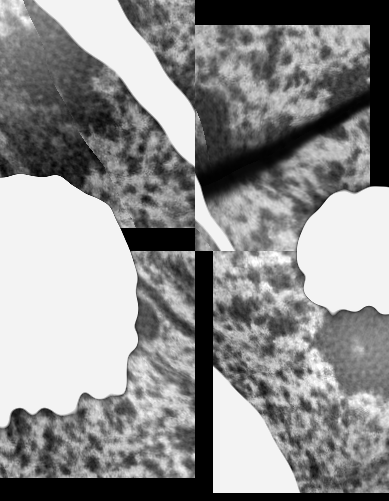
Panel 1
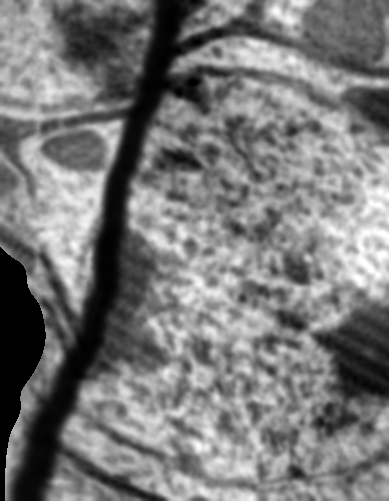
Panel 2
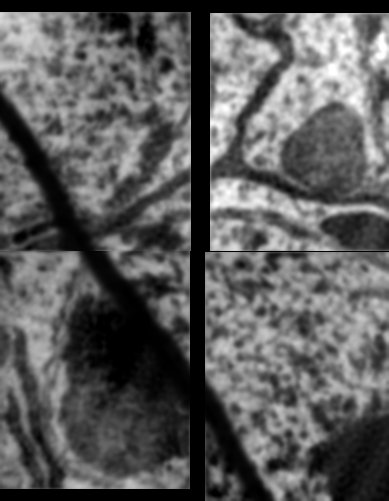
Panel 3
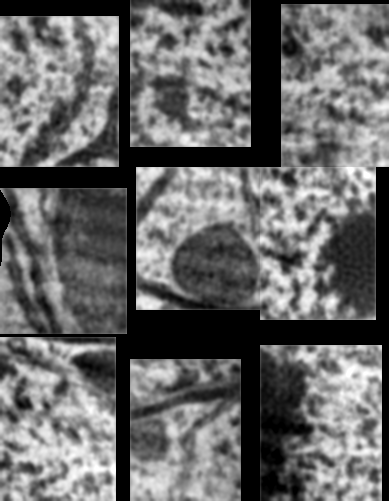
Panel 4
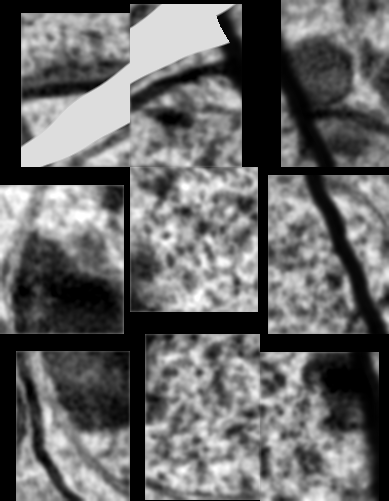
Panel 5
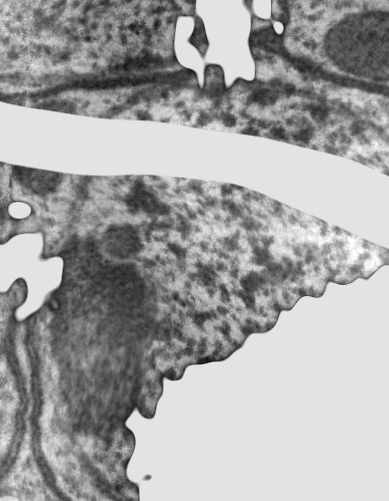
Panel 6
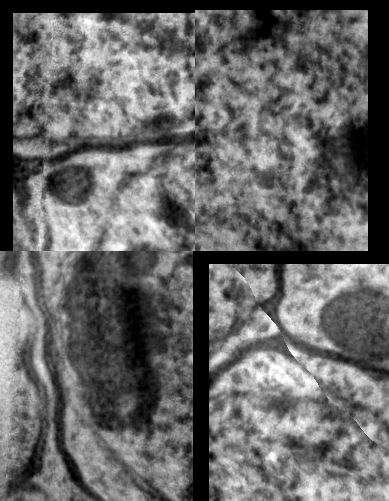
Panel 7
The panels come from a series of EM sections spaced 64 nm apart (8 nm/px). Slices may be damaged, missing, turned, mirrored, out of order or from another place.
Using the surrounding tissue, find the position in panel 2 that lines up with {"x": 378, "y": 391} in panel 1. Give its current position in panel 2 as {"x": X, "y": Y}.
{"x": 384, "y": 394}

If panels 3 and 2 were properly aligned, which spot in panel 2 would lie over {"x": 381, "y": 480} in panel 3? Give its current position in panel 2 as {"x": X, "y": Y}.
{"x": 385, "y": 367}

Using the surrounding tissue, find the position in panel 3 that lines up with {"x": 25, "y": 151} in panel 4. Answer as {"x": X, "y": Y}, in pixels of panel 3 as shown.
{"x": 122, "y": 176}

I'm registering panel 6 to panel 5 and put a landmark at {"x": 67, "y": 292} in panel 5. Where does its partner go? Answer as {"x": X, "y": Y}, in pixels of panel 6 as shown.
{"x": 101, "y": 274}

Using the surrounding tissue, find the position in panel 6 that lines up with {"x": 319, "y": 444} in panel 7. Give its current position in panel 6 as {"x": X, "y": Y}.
{"x": 299, "y": 133}

